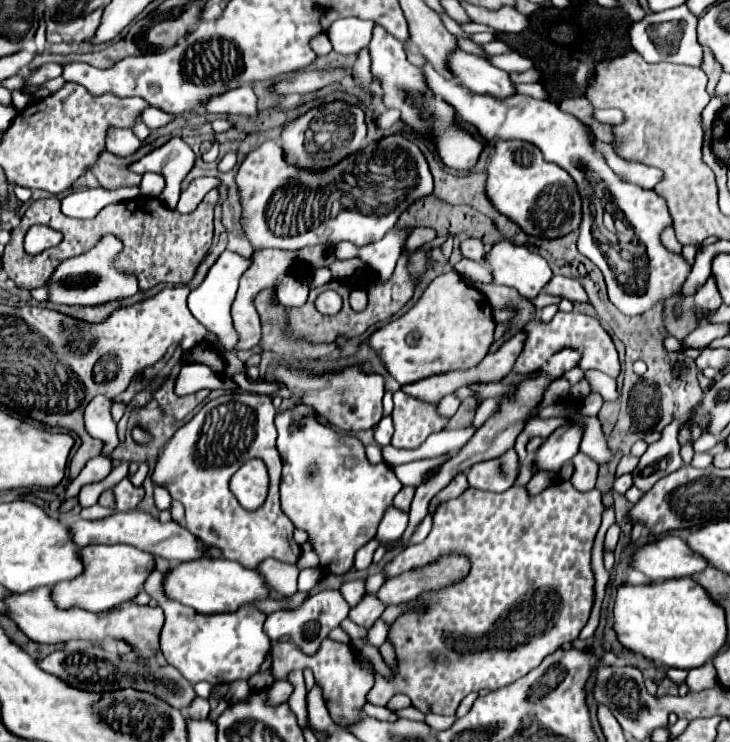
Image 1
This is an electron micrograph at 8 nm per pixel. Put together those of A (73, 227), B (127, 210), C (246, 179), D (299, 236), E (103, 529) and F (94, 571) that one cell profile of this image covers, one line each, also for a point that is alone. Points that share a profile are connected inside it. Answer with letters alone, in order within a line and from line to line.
A B
C D
E
F

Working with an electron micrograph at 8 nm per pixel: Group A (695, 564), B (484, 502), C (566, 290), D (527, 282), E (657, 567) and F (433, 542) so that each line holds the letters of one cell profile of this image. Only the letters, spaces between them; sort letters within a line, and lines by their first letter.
A E
B F
C
D

